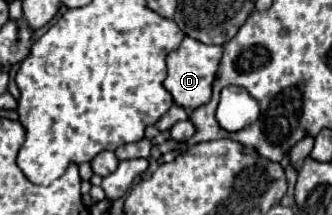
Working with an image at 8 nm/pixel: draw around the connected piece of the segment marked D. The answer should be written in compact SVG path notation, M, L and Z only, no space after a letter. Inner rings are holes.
M191 37L183 39L179 49L167 57L167 79L163 81L165 89L173 95L175 105L183 109L197 109L211 99L211 87L215 81L221 55L223 55L221 45L205 45Z

